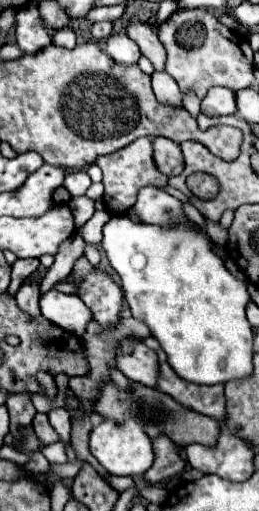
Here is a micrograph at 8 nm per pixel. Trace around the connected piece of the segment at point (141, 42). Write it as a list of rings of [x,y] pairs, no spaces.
[[[135,19],[133,23],[129,23],[129,27],[127,27],[125,33],[129,35],[129,39],[133,39],[133,41],[139,45],[141,53],[153,63],[155,71],[165,71],[165,61],[167,61],[165,49],[163,49],[163,45],[161,45],[157,33],[155,33],[149,25],[139,23],[139,21]]]

